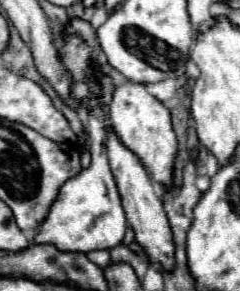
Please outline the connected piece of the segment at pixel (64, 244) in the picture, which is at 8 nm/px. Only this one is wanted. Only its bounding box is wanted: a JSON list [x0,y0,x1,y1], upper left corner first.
[30,71,126,253]

